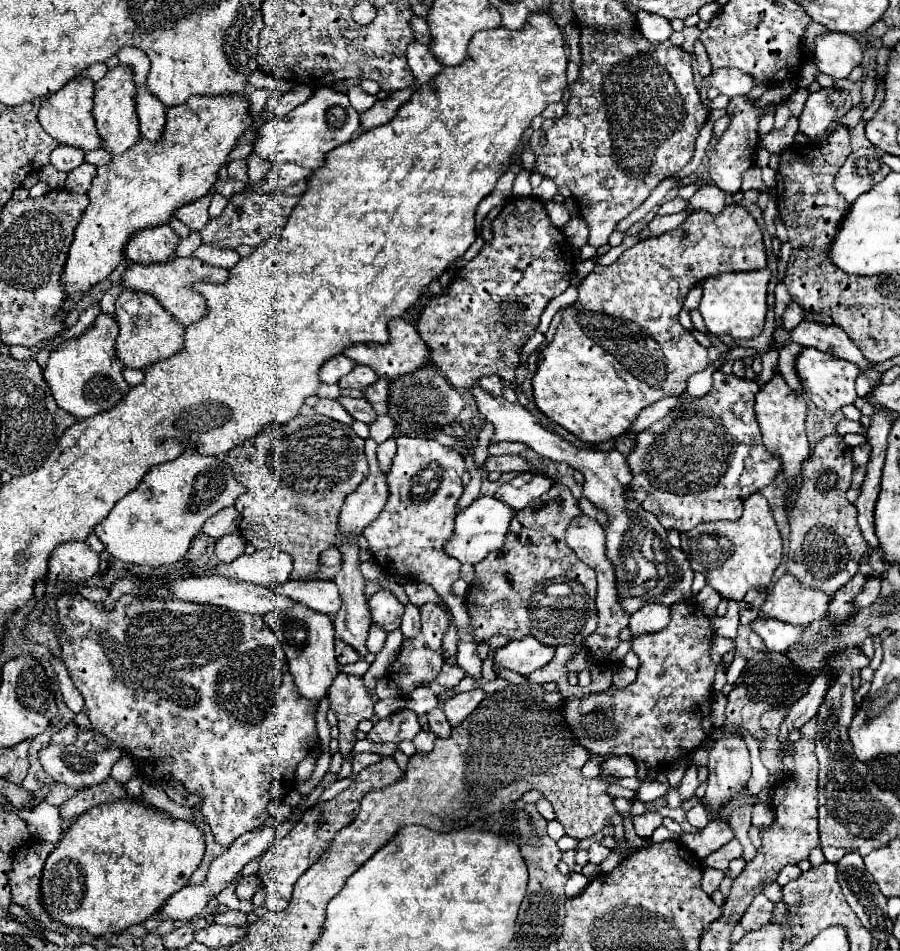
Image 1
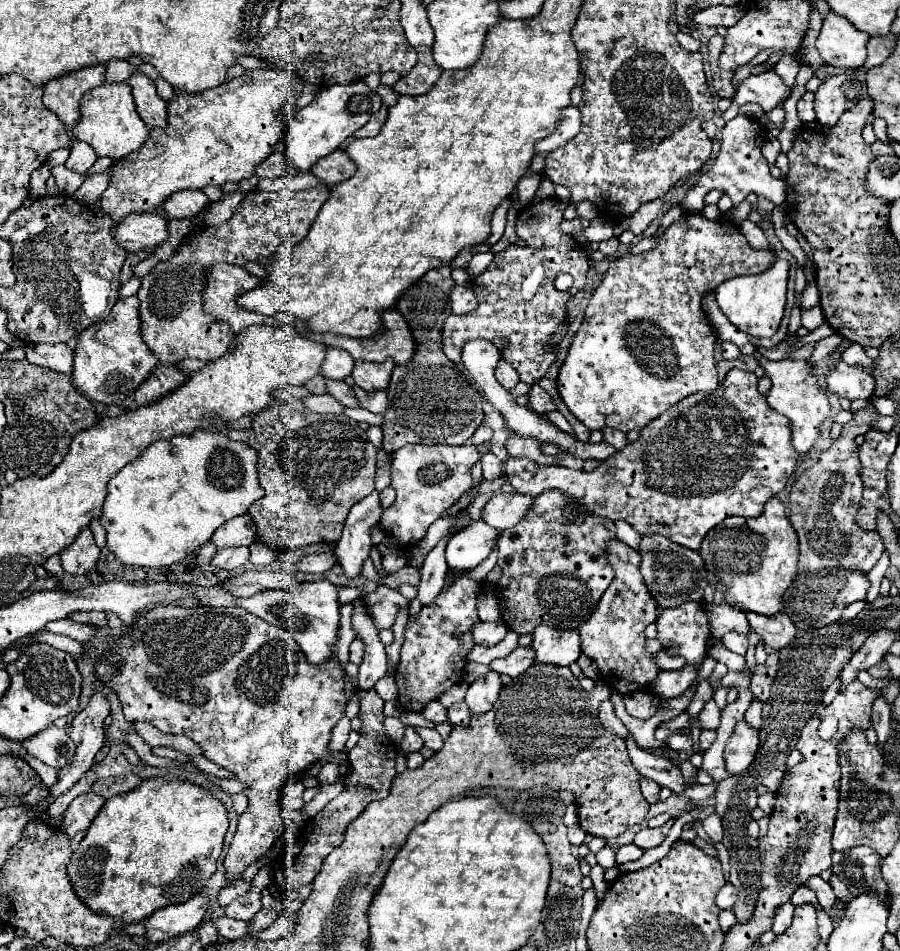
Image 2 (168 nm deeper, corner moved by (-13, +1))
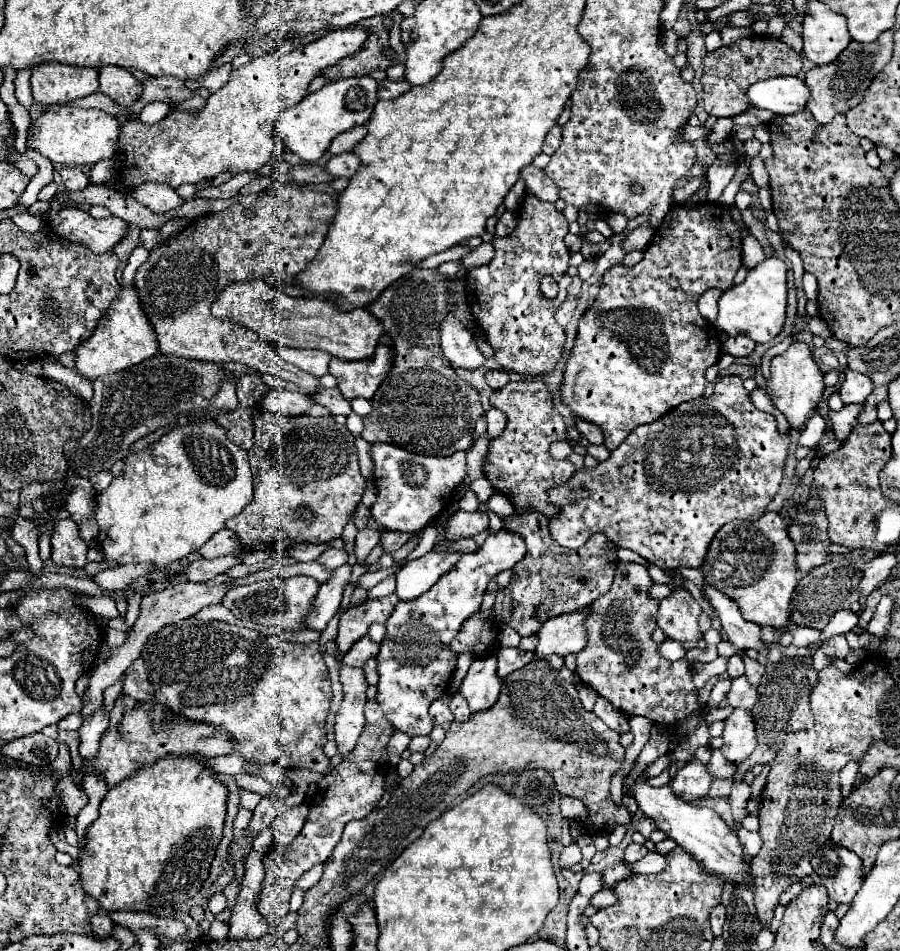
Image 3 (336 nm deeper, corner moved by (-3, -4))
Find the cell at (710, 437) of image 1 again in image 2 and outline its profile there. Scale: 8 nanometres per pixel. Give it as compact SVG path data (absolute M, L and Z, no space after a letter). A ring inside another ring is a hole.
M733 368L713 392L697 392L671 406L665 414L641 430L637 442L627 444L593 472L577 472L565 466L543 466L527 458L509 458L505 462L507 480L515 492L539 496L545 490L559 488L571 502L581 502L593 514L609 520L627 520L639 534L659 532L671 542L699 550L703 536L727 516L757 516L765 502L779 494L791 478L797 464L797 450L791 446L789 420L781 418L757 390L757 376Z

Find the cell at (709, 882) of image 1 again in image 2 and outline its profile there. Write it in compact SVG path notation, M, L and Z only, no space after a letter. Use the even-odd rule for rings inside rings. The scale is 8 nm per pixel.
M725 882L725 886L717 892L717 906L719 908L731 908L737 900L737 890L731 882Z

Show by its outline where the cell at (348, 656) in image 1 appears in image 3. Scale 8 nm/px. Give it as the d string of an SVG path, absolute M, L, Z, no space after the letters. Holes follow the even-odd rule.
M365 635L349 649L347 655L343 655L343 663L349 667L363 667L371 657L377 657L377 653L379 653L379 645L373 643L369 635Z

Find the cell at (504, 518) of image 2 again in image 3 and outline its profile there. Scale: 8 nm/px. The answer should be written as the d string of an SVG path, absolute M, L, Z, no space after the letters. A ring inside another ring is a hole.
M457 511L451 515L451 519L445 525L445 539L447 541L457 541L463 537L475 537L477 533L487 529L487 513L485 511L475 511L475 513L465 513Z

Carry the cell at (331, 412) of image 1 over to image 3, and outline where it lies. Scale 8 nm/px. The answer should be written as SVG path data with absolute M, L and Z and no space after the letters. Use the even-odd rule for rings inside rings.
M271 389L261 401L263 411L273 415L289 415L289 417L303 415L303 411L311 405L313 401L307 395L293 393L289 389Z

